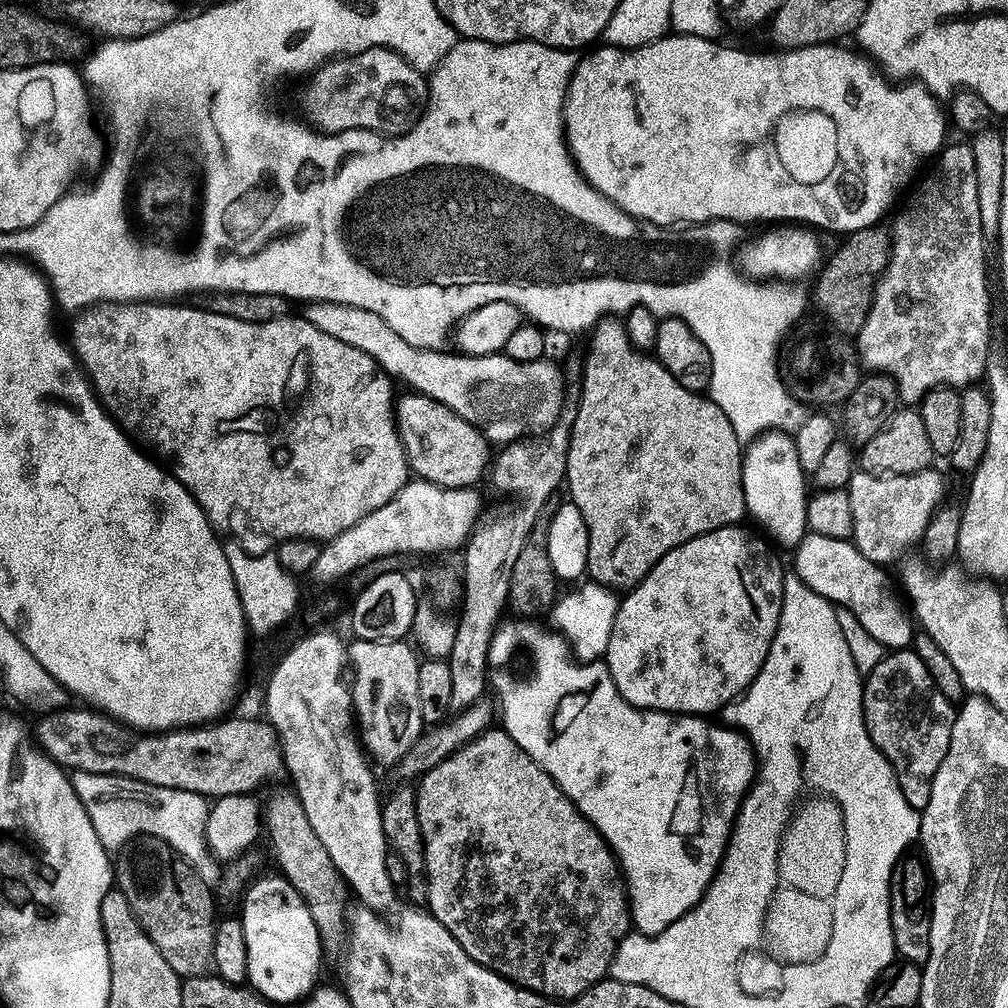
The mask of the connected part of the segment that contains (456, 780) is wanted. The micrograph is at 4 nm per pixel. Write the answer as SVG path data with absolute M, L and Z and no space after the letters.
M492 726L487 731L474 737L467 744L462 745L444 761L438 762L424 775L419 777L416 789L416 805L418 806L418 826L422 826L422 842L424 843L424 857L426 866L424 875L428 877L427 911L432 913L450 934L482 966L486 966L499 976L505 976L511 984L519 988L529 988L539 996L550 996L553 1000L572 1000L590 990L609 975L612 959L618 946L628 937L633 927L628 902L628 890L623 872L620 870L620 861L612 852L612 848L602 834L578 810L578 806L559 788L550 778L550 774L503 727Z

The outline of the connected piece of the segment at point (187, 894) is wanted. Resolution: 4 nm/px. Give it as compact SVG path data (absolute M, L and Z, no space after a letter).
M156 846L158 848L136 848L125 851L124 856L118 860L118 867L114 872L115 887L130 902L142 930L158 946L158 951L162 953L162 958L166 958L166 963L170 965L170 970L182 978L192 976L207 976L213 971L215 934L218 925L218 915L216 916L216 904L212 901L213 889L208 887L202 879L198 878L193 865L187 860L178 858L177 854L167 846Z

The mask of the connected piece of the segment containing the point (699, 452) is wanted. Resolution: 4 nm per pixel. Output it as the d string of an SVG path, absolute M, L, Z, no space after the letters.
M605 315L603 318L596 321L594 327L591 329L590 335L592 335L592 345L588 348L588 357L583 357L582 360L582 377L584 381L580 384L580 405L574 408L576 418L572 423L572 437L570 438L570 450L568 451L568 457L566 458L566 474L564 475L566 481L566 489L570 495L570 502L574 506L578 506L578 510L582 514L582 518L586 522L586 530L588 531L588 567L586 569L587 575L591 577L593 581L599 584L607 586L607 588L613 590L631 590L636 587L637 584L643 580L644 576L655 564L660 561L671 548L677 548L679 544L685 544L688 540L694 536L700 536L703 532L713 532L719 528L727 528L729 526L736 526L741 523L740 519L745 519L746 509L744 507L744 487L742 486L742 470L740 469L742 463L742 441L736 436L734 432L734 426L730 424L730 419L726 414L709 399L707 395L699 394L696 392L690 392L686 390L684 386L676 381L674 374L670 374L667 368L660 363L659 359L655 355L649 354L647 351L640 351L631 344L631 340L628 337L625 325L621 323L615 315Z

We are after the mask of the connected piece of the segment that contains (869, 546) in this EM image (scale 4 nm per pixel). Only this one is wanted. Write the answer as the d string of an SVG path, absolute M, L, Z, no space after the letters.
M929 466L914 474L877 474L867 470L853 471L846 489L852 515L850 539L857 550L871 562L888 566L902 555L904 548L919 541L931 518L940 508L944 496L944 480Z

